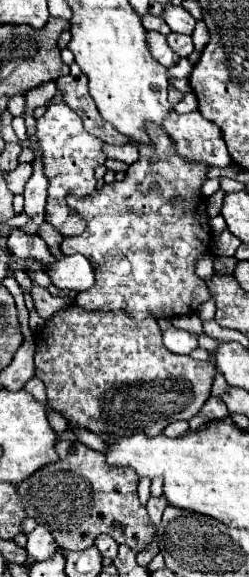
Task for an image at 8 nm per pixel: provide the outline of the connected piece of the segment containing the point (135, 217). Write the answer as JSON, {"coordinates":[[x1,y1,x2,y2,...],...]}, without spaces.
{"coordinates":[[151,127,151,139,153,147,139,147,141,159,127,169,127,177,123,181,107,183,103,189,97,189,83,199,77,199,71,193,67,195,67,205,85,221,85,231,75,237,65,237,61,243,61,251,65,255,81,253,91,261,97,275,95,287,75,297,75,305,83,309,125,309,137,319,171,319,197,311,199,305,209,301,207,285,201,277,195,275,193,267,195,259,207,253,211,243,209,215,205,211,205,199,199,195,207,167,199,167,199,163,187,163,187,159,179,159,179,155,175,155,175,147,171,147,171,141,161,127]]}

